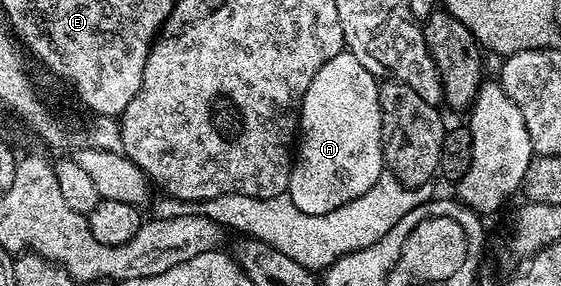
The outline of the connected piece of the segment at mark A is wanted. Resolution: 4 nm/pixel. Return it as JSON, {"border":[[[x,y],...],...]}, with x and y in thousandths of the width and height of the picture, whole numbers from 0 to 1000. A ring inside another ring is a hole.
{"border":[[[617,175],[597,189],[547,301],[533,381],[533,500],[513,685],[542,748],[583,748],[661,661],[686,587],[674,269]]]}

